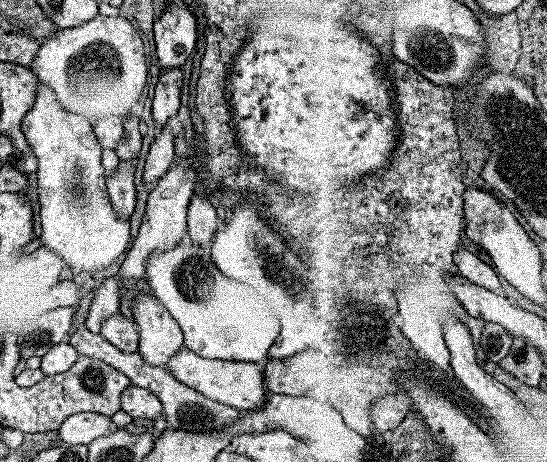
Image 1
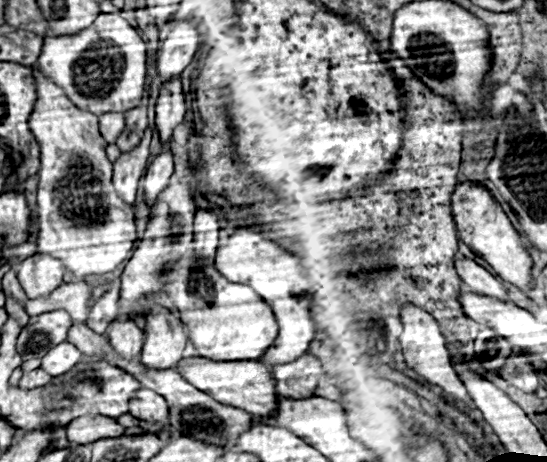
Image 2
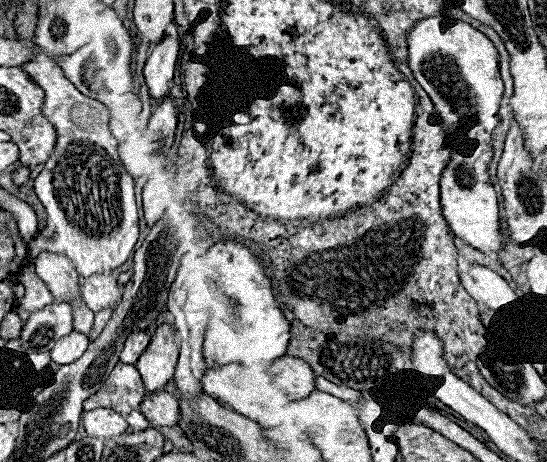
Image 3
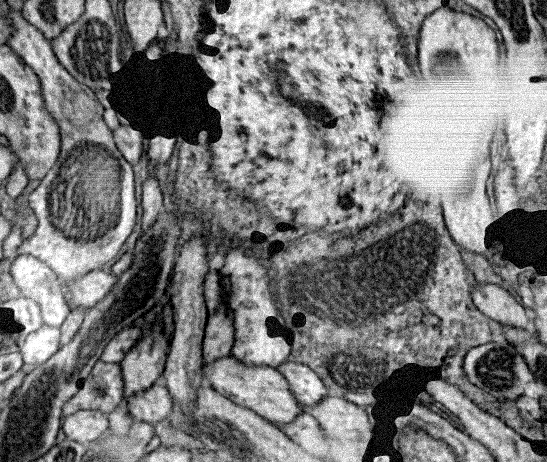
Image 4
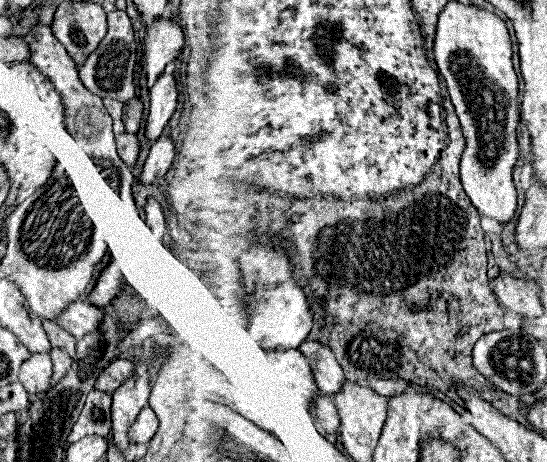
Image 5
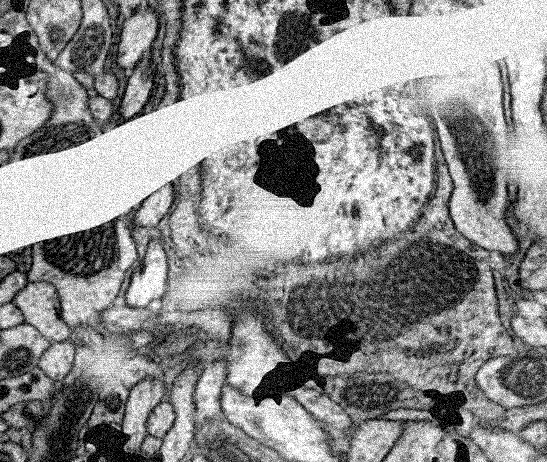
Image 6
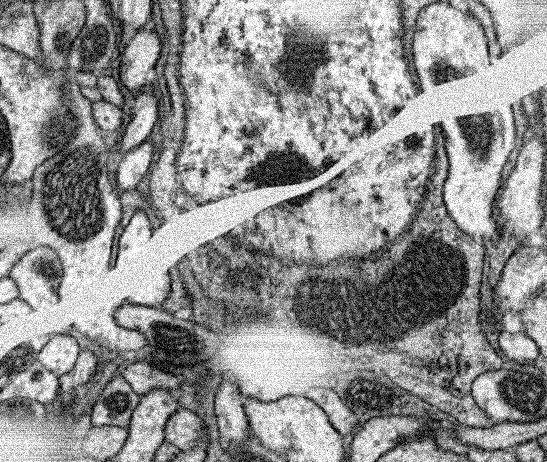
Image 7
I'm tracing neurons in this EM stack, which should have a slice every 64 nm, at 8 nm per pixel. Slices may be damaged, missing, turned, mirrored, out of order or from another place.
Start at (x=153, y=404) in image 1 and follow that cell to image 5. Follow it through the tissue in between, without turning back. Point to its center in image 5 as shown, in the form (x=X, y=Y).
(x=143, y=429)

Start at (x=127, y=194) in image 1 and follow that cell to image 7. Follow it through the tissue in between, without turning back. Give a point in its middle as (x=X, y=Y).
(x=109, y=118)

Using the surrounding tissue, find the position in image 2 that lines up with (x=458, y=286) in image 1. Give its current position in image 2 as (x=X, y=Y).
(x=454, y=286)

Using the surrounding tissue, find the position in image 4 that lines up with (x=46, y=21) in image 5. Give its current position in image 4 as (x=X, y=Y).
(x=18, y=2)

